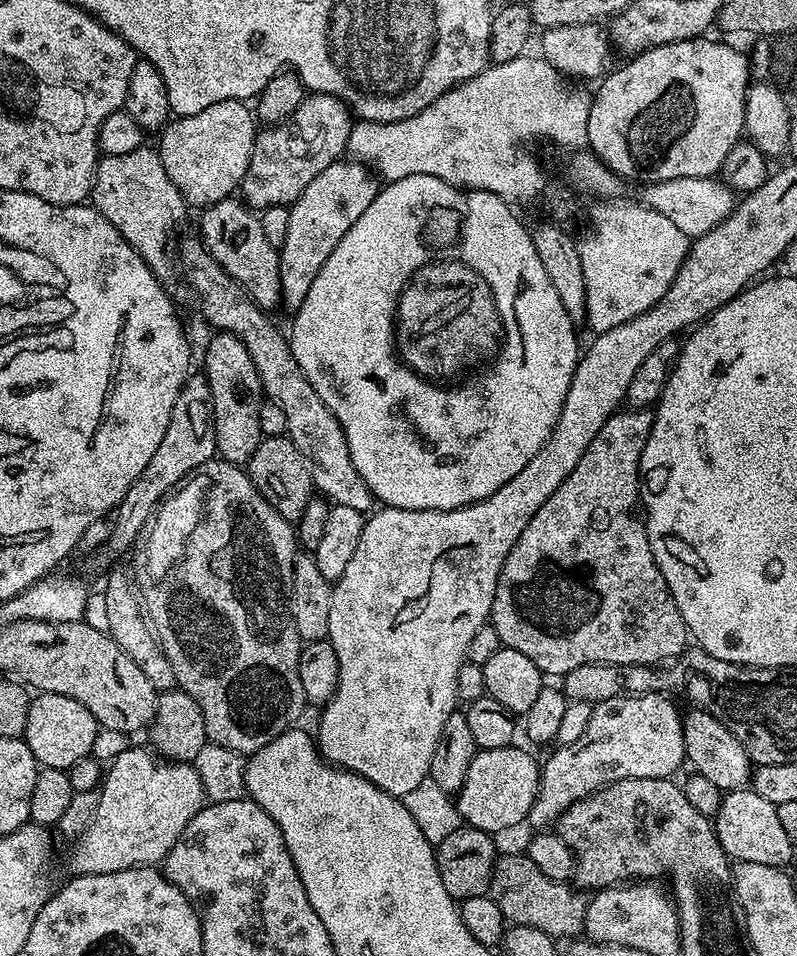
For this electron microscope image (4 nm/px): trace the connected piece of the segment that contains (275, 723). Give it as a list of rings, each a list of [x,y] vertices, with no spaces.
[[[219,458],[207,460],[205,464],[198,466],[187,480],[161,500],[160,507],[152,513],[146,526],[141,530],[140,537],[130,549],[130,571],[136,591],[148,622],[156,633],[156,639],[160,641],[160,648],[166,654],[170,666],[174,666],[176,687],[190,694],[194,702],[198,702],[198,710],[202,710],[202,718],[206,722],[209,741],[218,746],[228,747],[234,752],[251,754],[262,750],[262,746],[274,742],[274,738],[278,738],[293,727],[299,721],[296,719],[303,714],[304,708],[306,709],[302,678],[298,678],[298,658],[302,641],[294,626],[290,603],[292,575],[297,555],[298,532],[293,521],[282,518],[282,514],[278,514],[278,510],[274,510],[274,506],[270,506],[270,502],[262,498],[262,494],[241,465]]]

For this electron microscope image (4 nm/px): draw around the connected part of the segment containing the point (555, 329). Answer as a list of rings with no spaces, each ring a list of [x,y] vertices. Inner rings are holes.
[[[426,174],[385,183],[377,191],[374,202],[366,206],[362,218],[334,246],[302,306],[291,317],[294,362],[298,362],[302,374],[306,374],[330,414],[338,418],[350,446],[354,470],[362,474],[362,482],[366,482],[381,505],[402,510],[454,510],[490,498],[494,490],[502,490],[542,450],[558,422],[558,414],[562,414],[562,402],[566,402],[566,390],[570,390],[582,344],[576,341],[577,325],[566,314],[554,282],[550,282],[542,258],[534,250],[529,225],[524,225],[512,211],[513,205],[493,192],[461,190]]]

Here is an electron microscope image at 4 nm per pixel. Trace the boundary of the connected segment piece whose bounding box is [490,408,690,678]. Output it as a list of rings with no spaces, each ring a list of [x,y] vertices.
[[[648,408],[624,411],[615,412],[594,434],[586,454],[570,470],[570,478],[530,518],[498,574],[490,622],[500,643],[526,654],[548,678],[562,678],[583,664],[656,666],[682,655],[690,644],[686,622],[670,594],[670,586],[666,586],[666,578],[662,578],[662,570],[658,570],[658,562],[654,562],[647,527],[639,515],[632,513],[638,508],[640,459],[650,438],[653,413]]]

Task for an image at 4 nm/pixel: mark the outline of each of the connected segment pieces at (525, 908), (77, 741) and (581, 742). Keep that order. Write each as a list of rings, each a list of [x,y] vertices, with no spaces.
[[[527,854],[501,855],[495,864],[494,884],[496,888],[500,887],[498,903],[509,925],[534,926],[534,930],[542,930],[542,934],[553,938],[576,938],[583,933],[588,909],[585,893],[563,880],[546,878],[546,874],[542,874],[542,870],[538,870],[538,866],[530,862]]]
[[[41,692],[32,696],[23,740],[28,743],[37,765],[67,770],[80,758],[93,755],[98,725],[94,714],[80,701],[66,694]]]
[[[653,690],[650,692],[641,692],[639,694],[625,694],[622,696],[615,696],[614,698],[606,698],[606,702],[595,705],[590,714],[590,722],[586,725],[586,734],[582,734],[582,738],[578,738],[578,742],[573,744],[561,744],[555,750],[556,753],[549,758],[548,761],[543,761],[540,769],[540,785],[538,786],[538,794],[534,798],[534,806],[530,810],[527,818],[529,825],[533,824],[533,829],[544,830],[549,826],[555,825],[556,821],[560,819],[560,815],[569,808],[574,806],[574,802],[578,802],[582,798],[586,798],[590,794],[594,794],[599,788],[606,784],[613,784],[619,780],[629,780],[630,778],[658,778],[659,780],[667,780],[675,777],[676,771],[680,768],[680,763],[685,763],[686,757],[684,755],[684,721],[682,719],[681,709],[676,709],[670,701],[664,696],[659,696],[659,691]]]

